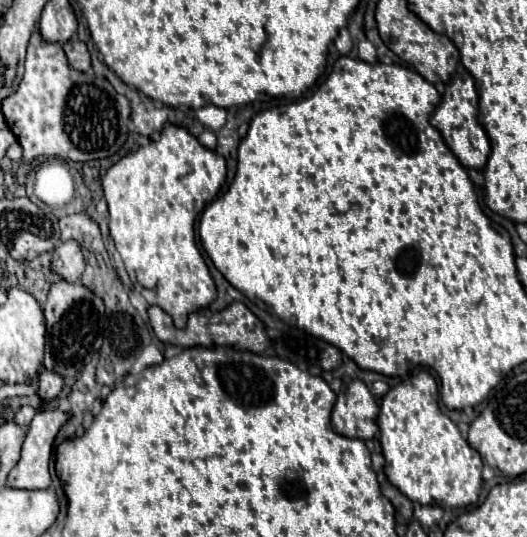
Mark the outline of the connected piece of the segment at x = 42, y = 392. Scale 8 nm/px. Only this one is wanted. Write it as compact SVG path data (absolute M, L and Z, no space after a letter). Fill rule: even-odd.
M43 369L39 373L39 397L43 401L53 401L61 393L61 387L63 387L63 377L57 371Z

